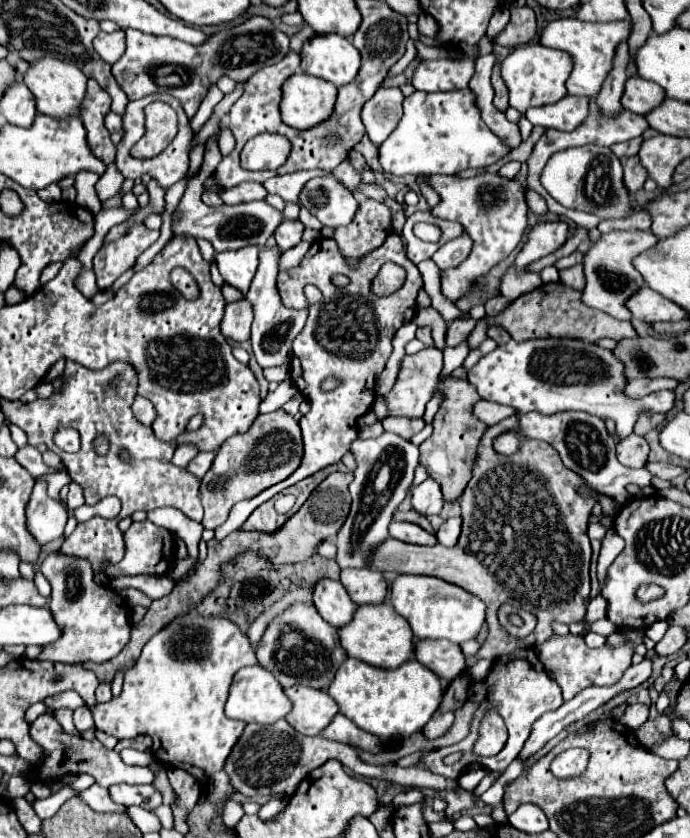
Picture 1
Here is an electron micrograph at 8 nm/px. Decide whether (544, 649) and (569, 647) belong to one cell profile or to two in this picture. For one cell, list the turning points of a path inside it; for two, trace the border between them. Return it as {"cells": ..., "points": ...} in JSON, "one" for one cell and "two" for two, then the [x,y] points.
{"cells":"one","points":[[565,642]]}

